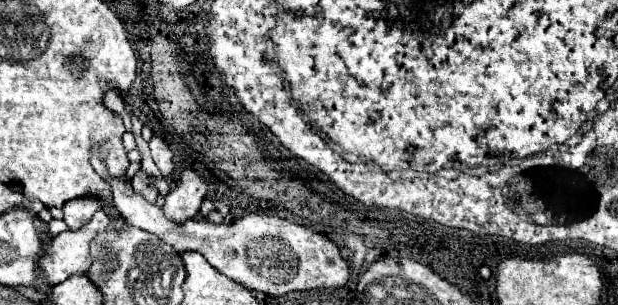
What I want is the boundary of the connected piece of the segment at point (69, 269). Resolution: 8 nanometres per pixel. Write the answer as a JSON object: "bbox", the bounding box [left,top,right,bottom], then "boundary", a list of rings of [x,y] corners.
{"bbox":[41,210,127,286],"boundary":[[[97,210],[95,216],[91,218],[91,222],[87,222],[85,226],[81,226],[81,230],[65,230],[59,236],[55,236],[47,246],[45,246],[45,256],[41,258],[41,270],[45,272],[47,280],[51,286],[61,284],[65,278],[69,278],[71,274],[81,274],[85,270],[89,270],[89,262],[93,258],[89,258],[89,244],[93,242],[93,238],[97,238],[97,234],[101,234],[107,228],[115,228],[115,230],[123,230],[127,226],[125,218],[121,216],[111,216],[107,210]]]}

